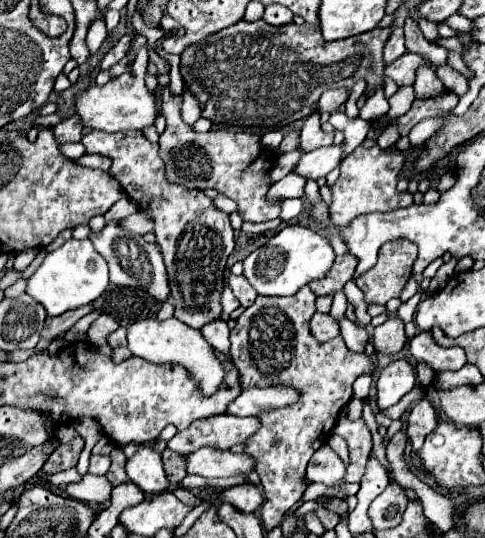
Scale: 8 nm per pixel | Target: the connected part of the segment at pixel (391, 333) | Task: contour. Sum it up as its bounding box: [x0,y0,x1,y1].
[373,317,407,355]

